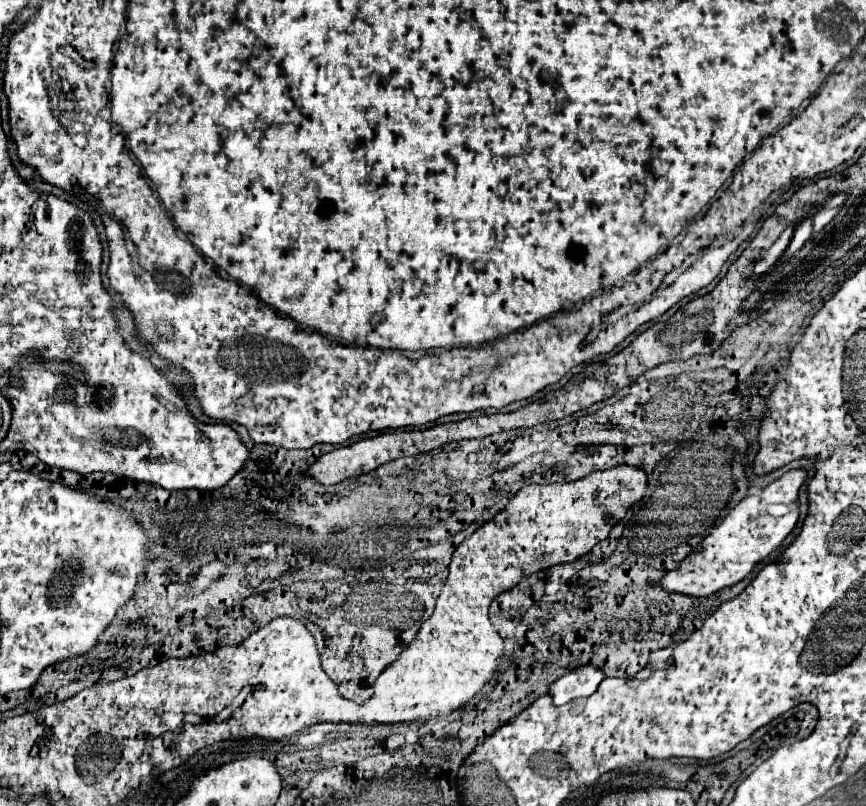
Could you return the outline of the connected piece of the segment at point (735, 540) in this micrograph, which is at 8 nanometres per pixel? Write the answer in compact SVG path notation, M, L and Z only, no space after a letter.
M789 470L775 482L771 482L761 494L745 496L725 518L723 522L711 530L711 534L691 552L677 570L669 572L661 586L667 592L681 592L687 596L711 596L727 586L741 582L755 564L765 560L773 550L777 550L783 540L793 532L799 520L799 490L803 480L807 478L807 470Z

